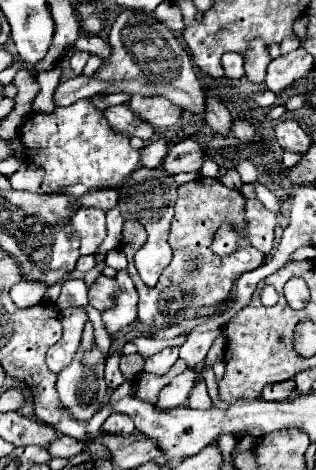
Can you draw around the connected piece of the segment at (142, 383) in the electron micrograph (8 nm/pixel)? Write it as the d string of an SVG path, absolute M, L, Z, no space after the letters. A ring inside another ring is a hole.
M178 359L172 369L166 373L166 375L154 375L154 373L140 373L138 379L134 381L134 395L142 401L148 401L148 403L156 403L158 399L158 393L162 387L166 387L174 377L178 377L182 371L187 368L182 359Z

